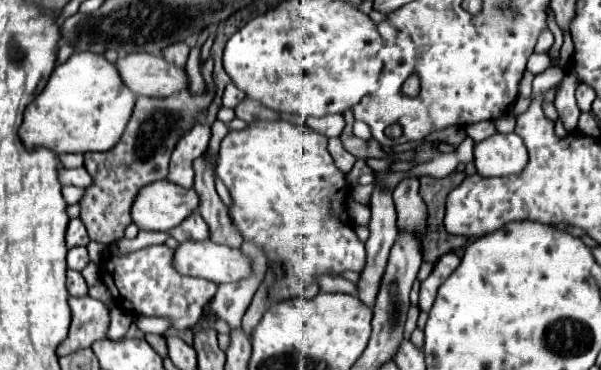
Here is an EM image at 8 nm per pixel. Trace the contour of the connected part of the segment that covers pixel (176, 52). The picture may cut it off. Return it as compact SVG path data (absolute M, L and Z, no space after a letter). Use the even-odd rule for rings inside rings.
M172 43L170 47L166 47L166 51L162 51L162 57L168 63L178 63L178 67L186 67L188 45L186 43Z

